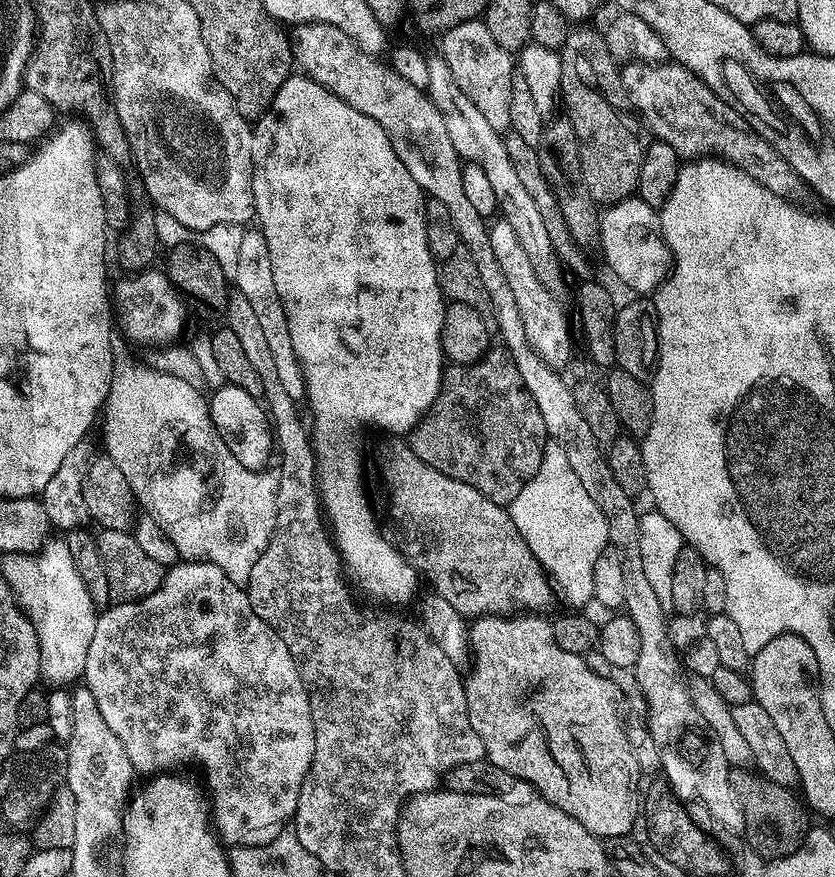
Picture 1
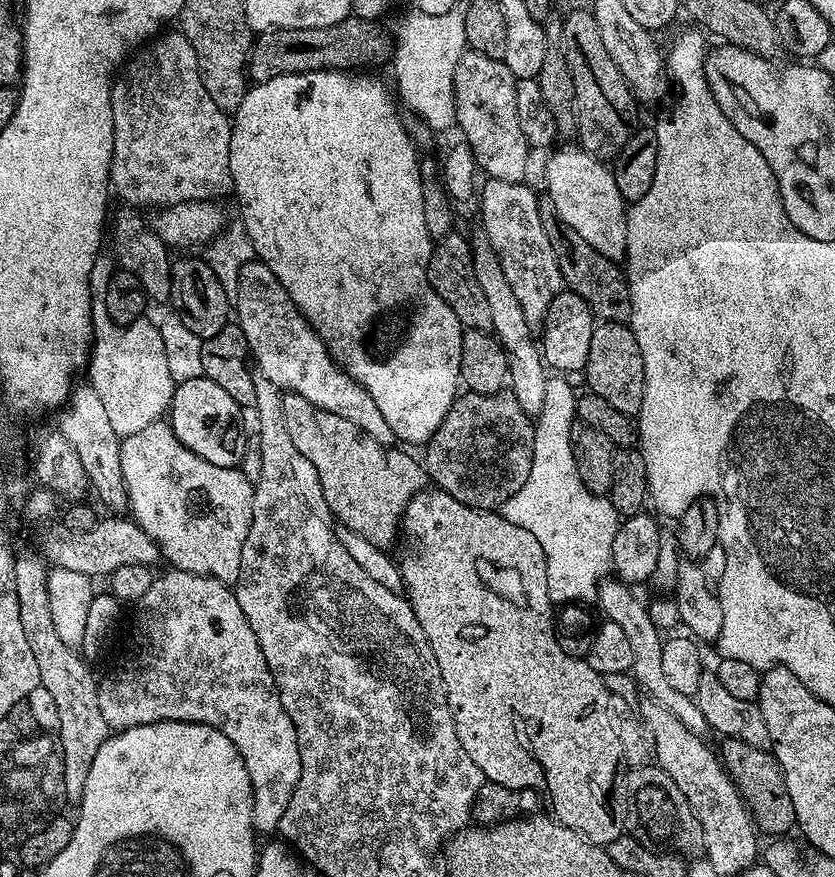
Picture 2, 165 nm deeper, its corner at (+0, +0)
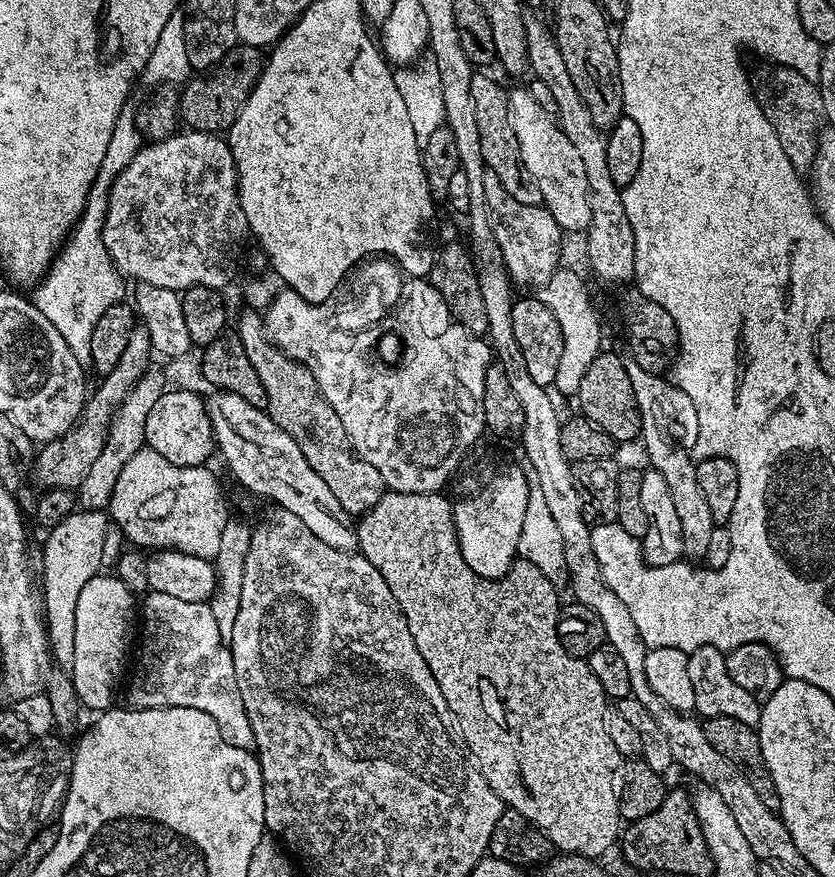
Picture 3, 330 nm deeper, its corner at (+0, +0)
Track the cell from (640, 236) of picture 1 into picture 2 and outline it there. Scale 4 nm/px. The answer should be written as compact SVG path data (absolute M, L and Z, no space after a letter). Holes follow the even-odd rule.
M579 146L559 148L551 153L553 156L544 168L547 199L554 202L554 208L558 210L562 222L570 230L574 230L578 238L586 238L586 242L590 242L590 246L594 246L594 250L598 250L598 254L606 259L623 261L628 229L626 202L622 194L618 194L618 182L614 182L611 167L601 157L585 152Z

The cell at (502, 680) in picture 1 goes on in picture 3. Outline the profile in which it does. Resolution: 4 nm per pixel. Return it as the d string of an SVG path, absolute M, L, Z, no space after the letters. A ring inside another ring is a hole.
M385 491L383 498L374 505L369 512L365 512L359 517L358 523L355 525L357 532L357 542L359 544L358 551L361 556L365 556L370 562L370 566L374 566L374 570L378 570L382 574L382 578L386 578L386 586L390 586L390 594L394 594L394 598L398 602L398 606L402 610L404 617L408 619L410 626L410 634L414 638L414 646L418 646L418 654L422 654L422 658L426 658L426 666L430 666L430 674L434 674L434 682L438 682L438 690L442 690L442 698L446 698L446 706L450 706L450 710L456 716L456 724L460 728L460 732L464 735L464 744L468 747L472 754L473 760L476 761L476 767L480 769L480 773L486 778L486 782L494 790L494 794L498 794L498 798L509 809L517 811L522 818L526 819L542 833L550 842L553 849L559 850L564 854L573 856L587 856L589 858L600 858L603 852L608 852L611 848L617 847L618 841L622 835L622 821L620 819L620 793L618 791L618 773L622 767L622 757L618 746L614 742L610 742L610 734L608 733L608 725L606 723L606 709L609 707L610 701L608 695L602 690L602 685L598 683L598 678L594 678L594 670L590 670L587 659L570 654L562 646L562 642L558 638L558 630L556 623L560 621L560 609L562 607L562 599L558 593L557 585L550 582L550 578L546 578L546 574L542 574L542 570L538 570L538 566L534 566L528 560L523 558L517 559L513 563L512 568L500 580L483 580L482 577L476 576L474 570L470 570L470 566L466 566L466 562L460 553L458 546L458 538L456 537L456 528L452 524L452 502L447 495L440 492L423 492L422 494L410 494L409 492Z

